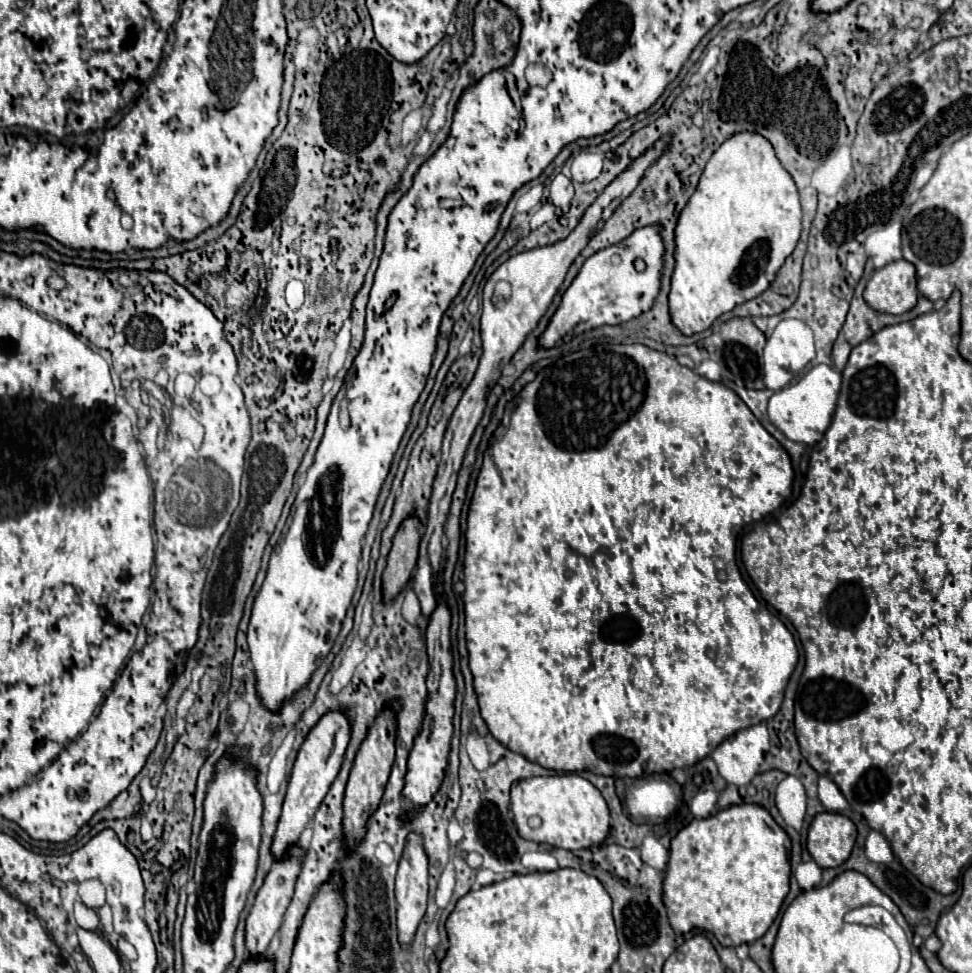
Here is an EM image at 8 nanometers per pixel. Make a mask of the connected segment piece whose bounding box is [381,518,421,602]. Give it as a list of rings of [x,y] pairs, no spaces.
[[[409,518],[401,524],[399,532],[393,538],[393,548],[387,558],[387,568],[383,572],[383,586],[381,586],[381,596],[383,602],[391,602],[401,588],[407,586],[415,564],[417,564],[417,554],[419,554],[419,520]]]

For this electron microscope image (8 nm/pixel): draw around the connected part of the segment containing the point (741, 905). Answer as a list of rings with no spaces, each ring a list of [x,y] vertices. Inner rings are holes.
[[[741,804],[741,806],[731,806],[727,810],[721,810],[717,812],[715,816],[709,816],[709,818],[703,818],[703,820],[691,820],[683,830],[677,832],[677,836],[671,840],[671,846],[669,846],[669,862],[667,862],[667,868],[665,868],[665,878],[663,878],[663,904],[667,908],[667,914],[669,914],[669,922],[671,922],[671,928],[673,932],[679,936],[679,934],[685,934],[689,930],[705,930],[705,932],[711,932],[721,946],[739,946],[743,942],[751,944],[755,940],[759,940],[767,928],[773,924],[773,920],[777,918],[779,914],[779,908],[783,904],[783,898],[787,896],[789,892],[789,876],[791,876],[791,866],[789,866],[789,852],[791,852],[791,840],[787,836],[787,832],[771,818],[771,814],[763,808],[763,806],[757,806],[757,804]]]

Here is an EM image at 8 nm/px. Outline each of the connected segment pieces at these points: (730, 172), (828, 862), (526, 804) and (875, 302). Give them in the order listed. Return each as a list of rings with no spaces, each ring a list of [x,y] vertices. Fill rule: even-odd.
[[[739,132],[735,136],[731,136],[729,140],[725,140],[719,150],[711,156],[711,160],[707,162],[703,176],[699,180],[699,186],[695,190],[695,194],[691,196],[689,204],[683,208],[681,216],[679,216],[679,224],[675,228],[675,272],[671,278],[671,292],[669,292],[669,308],[671,308],[671,318],[673,324],[687,336],[695,334],[695,332],[703,332],[707,330],[713,320],[717,316],[721,316],[723,312],[731,312],[731,308],[735,308],[737,304],[743,304],[755,296],[759,296],[759,292],[763,292],[765,288],[769,288],[771,280],[775,278],[775,272],[783,266],[783,260],[793,252],[797,240],[801,234],[801,204],[799,204],[799,192],[795,188],[795,182],[791,180],[789,172],[779,164],[779,160],[775,160],[775,152],[771,148],[771,144],[767,144],[767,140],[763,140],[763,136],[759,134],[751,134],[751,132]]]
[[[821,812],[813,818],[807,832],[807,850],[821,868],[843,864],[857,838],[855,824],[839,812]]]
[[[555,774],[525,778],[511,786],[511,812],[515,816],[517,832],[525,840],[547,842],[565,850],[579,850],[599,846],[611,828],[609,808],[599,790],[579,774]],[[531,816],[541,818],[541,826],[531,828],[527,820]]]
[[[907,260],[891,262],[871,276],[863,290],[865,302],[885,314],[903,314],[917,304],[915,266]]]

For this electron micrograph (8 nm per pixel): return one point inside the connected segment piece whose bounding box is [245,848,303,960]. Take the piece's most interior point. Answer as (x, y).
(266, 916)

